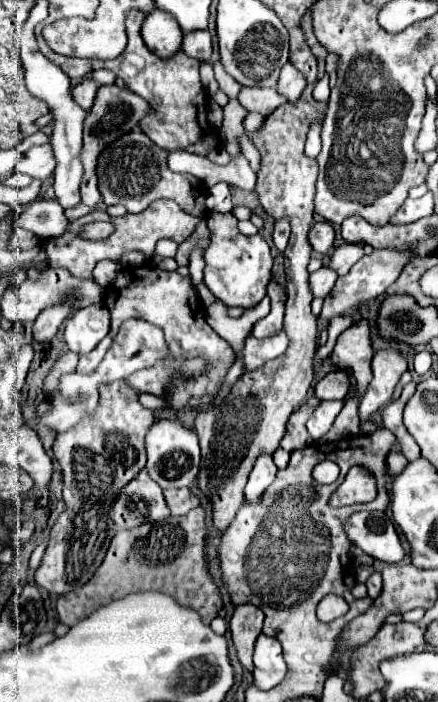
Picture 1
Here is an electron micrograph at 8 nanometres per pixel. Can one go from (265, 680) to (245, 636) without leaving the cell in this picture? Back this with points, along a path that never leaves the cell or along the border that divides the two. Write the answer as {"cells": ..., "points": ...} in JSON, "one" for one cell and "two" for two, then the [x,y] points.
{"cells":"two","points":[[251,675],[255,670],[255,666],[253,663],[255,643],[258,639],[258,636],[262,633]]}

